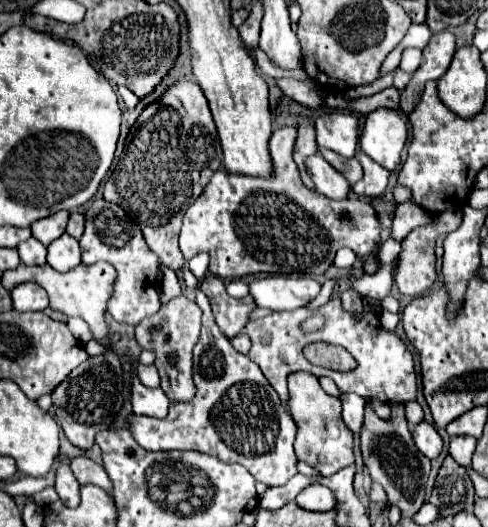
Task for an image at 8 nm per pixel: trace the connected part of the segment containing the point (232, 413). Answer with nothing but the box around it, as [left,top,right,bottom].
[129,290,297,486]

